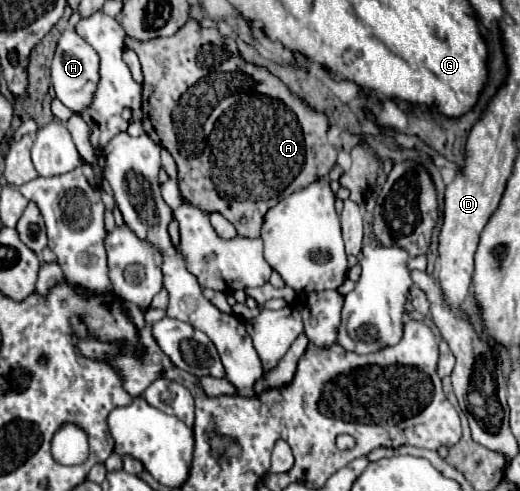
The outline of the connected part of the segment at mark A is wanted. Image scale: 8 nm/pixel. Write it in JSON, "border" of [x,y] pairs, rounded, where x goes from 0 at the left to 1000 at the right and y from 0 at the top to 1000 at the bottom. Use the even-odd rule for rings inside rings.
{"border":[[[363,39],[329,75],[302,75],[302,79],[287,79],[287,84],[267,84],[267,79],[248,79],[248,71],[244,71],[240,75],[240,96],[256,100],[267,112],[275,157],[279,157],[279,165],[275,165],[275,177],[279,177],[275,181],[275,259],[279,259],[283,275],[298,291],[306,291],[310,299],[317,299],[333,316],[333,324],[340,328],[340,340],[344,340],[344,385],[348,385],[352,405],[356,409],[367,409],[371,418],[387,422],[398,434],[421,430],[425,438],[433,438],[452,458],[452,466],[456,466],[460,479],[467,479],[467,483],[498,483],[498,466],[502,466],[502,454],[506,454],[510,434],[525,418],[533,418],[540,409],[540,401],[560,397],[560,393],[567,393],[567,389],[598,377],[602,369],[610,369],[617,360],[629,360],[633,348],[637,348],[637,340],[644,336],[644,328],[648,328],[648,303],[629,283],[629,267],[633,267],[633,242],[629,242],[629,234],[617,230],[617,226],[606,226],[587,202],[563,193],[560,181],[537,157],[521,153],[510,136],[475,128],[463,116],[452,79],[425,71],[421,59],[394,59],[394,55],[383,51],[383,43]],[[321,218],[333,218],[333,226],[321,230]]]}

